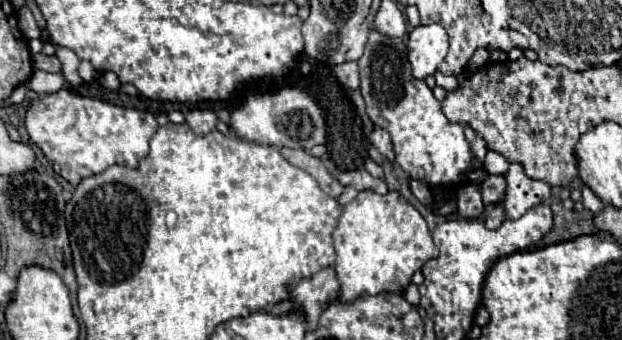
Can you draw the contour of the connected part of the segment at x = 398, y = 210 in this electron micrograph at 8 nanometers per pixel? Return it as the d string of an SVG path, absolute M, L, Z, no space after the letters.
M360 191L358 197L348 203L338 219L338 225L334 229L334 249L336 249L336 279L340 281L340 295L336 301L356 301L362 293L378 295L378 293L404 293L406 287L412 281L414 271L422 269L422 265L438 255L438 249L434 247L434 241L428 231L426 219L420 215L420 211L408 203L408 199L400 191L388 191L386 195L378 195L376 191Z

